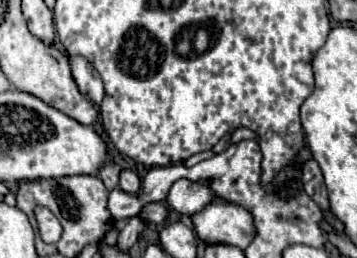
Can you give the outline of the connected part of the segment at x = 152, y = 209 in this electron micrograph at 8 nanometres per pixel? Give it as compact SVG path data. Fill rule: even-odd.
M152 202L152 204L146 204L144 208L142 208L142 218L146 220L146 222L154 222L154 224L162 224L164 220L168 220L168 206L164 204L164 202Z

